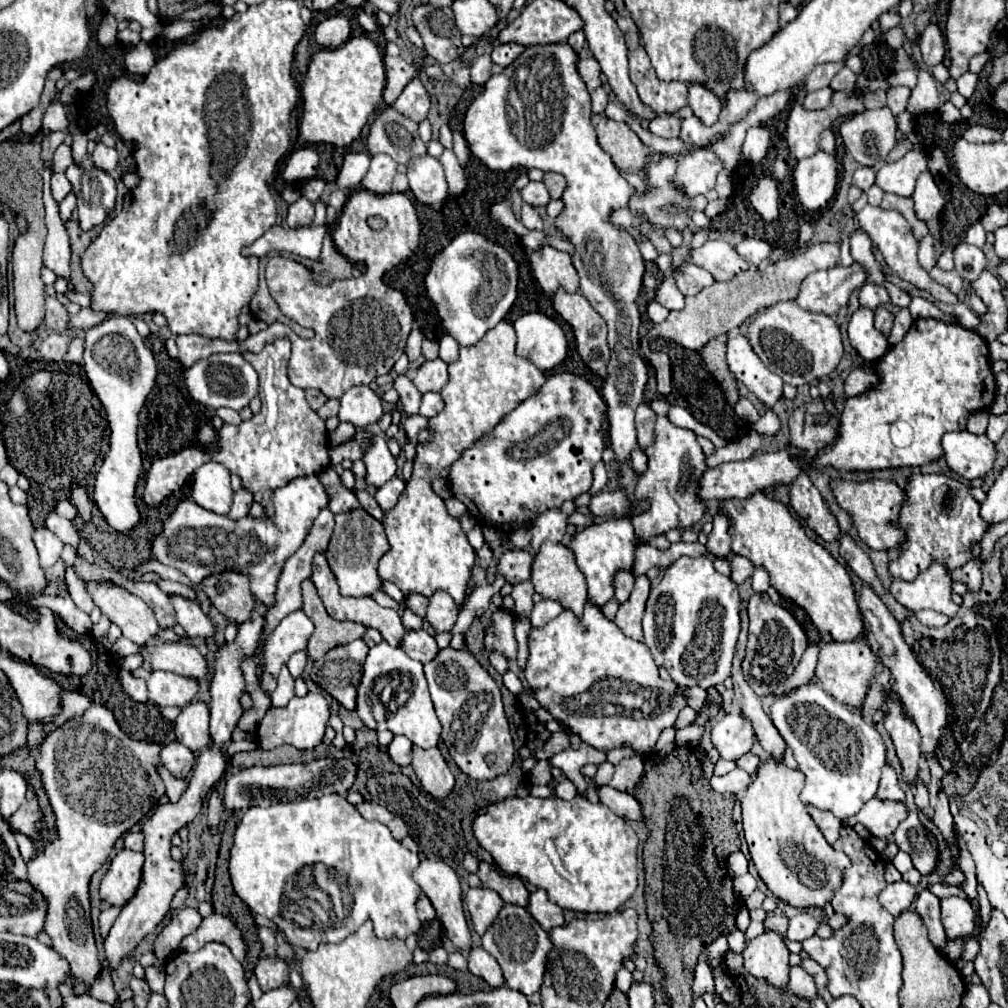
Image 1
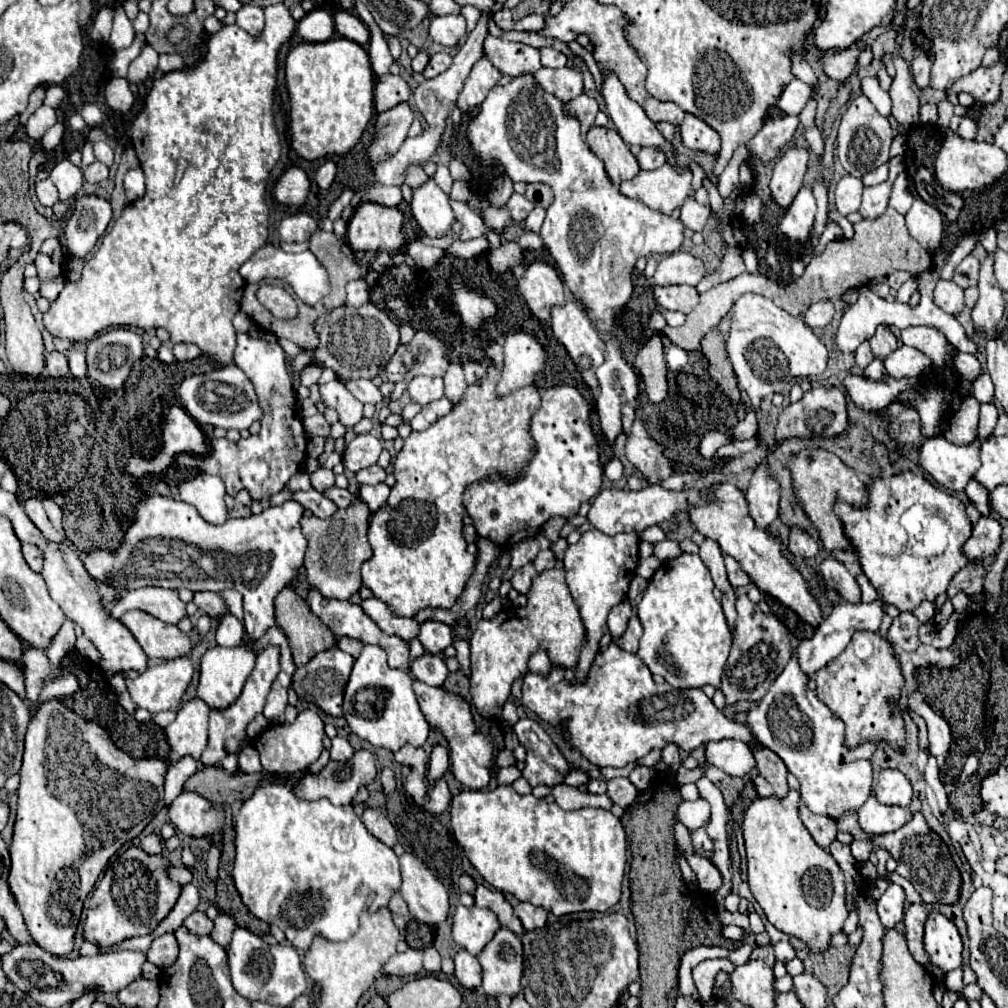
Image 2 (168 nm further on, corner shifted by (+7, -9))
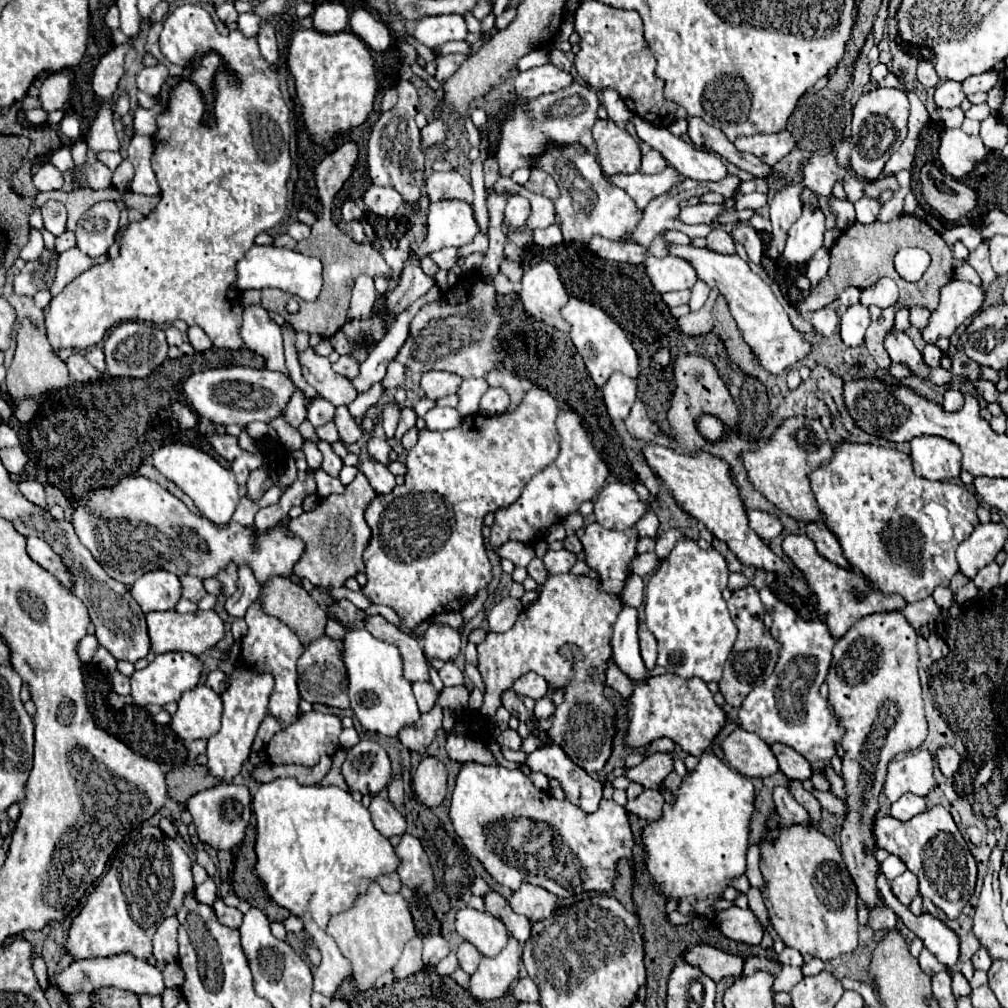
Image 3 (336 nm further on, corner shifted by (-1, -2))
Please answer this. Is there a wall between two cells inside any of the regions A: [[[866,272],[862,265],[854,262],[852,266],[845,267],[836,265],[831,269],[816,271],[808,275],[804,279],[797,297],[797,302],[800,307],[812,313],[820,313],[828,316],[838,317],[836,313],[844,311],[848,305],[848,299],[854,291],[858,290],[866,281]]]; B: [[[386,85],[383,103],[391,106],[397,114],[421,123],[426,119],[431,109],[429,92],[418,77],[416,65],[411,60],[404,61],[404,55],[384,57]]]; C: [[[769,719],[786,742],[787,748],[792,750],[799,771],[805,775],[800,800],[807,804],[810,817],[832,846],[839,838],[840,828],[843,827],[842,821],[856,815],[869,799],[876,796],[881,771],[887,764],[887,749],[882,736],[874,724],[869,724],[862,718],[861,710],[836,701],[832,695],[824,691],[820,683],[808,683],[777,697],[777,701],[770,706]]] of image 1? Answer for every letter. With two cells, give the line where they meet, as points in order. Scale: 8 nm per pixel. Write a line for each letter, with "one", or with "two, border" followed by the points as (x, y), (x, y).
A: one
B: two, border (417, 76), (399, 93), (391, 103), (391, 106)
C: two, border (807, 804), (829, 810), (841, 822)

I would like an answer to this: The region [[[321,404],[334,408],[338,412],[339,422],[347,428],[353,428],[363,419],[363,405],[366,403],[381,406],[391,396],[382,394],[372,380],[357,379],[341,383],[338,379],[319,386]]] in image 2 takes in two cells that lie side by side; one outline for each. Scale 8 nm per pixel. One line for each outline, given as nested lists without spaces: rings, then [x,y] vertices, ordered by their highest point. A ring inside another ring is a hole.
[[[338,379],[319,386],[319,392],[321,404],[337,410],[339,422],[343,426],[353,428],[363,419],[363,404]]]
[[[357,379],[353,381],[347,381],[346,388],[364,405],[366,403],[381,406],[385,400],[392,401],[391,396],[382,394],[379,387],[373,383],[372,380]]]

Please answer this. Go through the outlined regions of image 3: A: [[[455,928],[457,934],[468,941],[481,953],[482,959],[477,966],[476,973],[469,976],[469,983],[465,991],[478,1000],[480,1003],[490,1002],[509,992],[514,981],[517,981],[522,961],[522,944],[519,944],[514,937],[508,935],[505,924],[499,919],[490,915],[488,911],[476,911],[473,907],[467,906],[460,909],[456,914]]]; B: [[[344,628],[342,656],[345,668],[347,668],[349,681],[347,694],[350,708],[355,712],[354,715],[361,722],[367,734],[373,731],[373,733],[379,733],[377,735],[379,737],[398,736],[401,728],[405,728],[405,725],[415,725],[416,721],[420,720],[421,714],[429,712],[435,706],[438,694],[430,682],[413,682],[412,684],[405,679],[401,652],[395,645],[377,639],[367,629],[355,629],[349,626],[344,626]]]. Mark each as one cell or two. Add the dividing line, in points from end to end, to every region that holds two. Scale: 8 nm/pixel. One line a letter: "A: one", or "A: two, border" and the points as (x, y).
A: two, border (510, 937), (505, 946), (496, 955), (493, 957), (484, 956), (482, 958)
B: two, border (412, 684), (411, 690), (416, 705), (422, 713)

